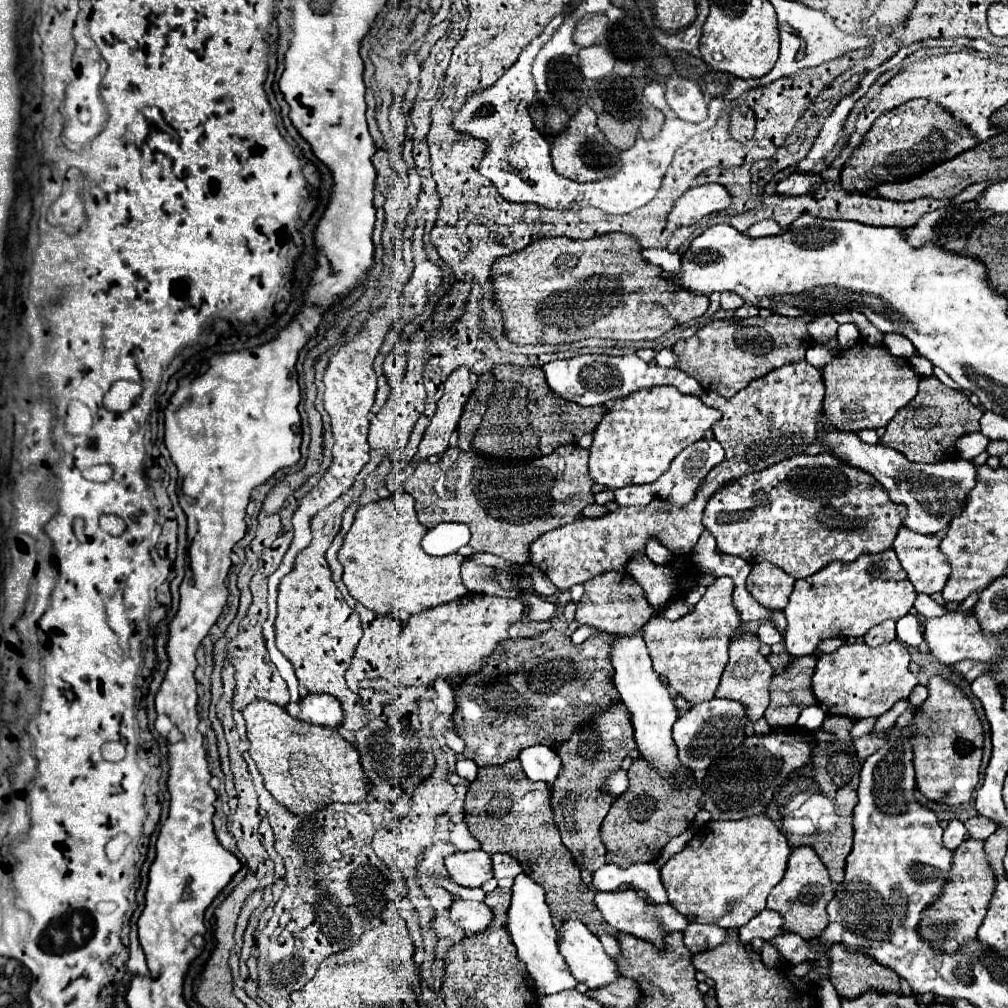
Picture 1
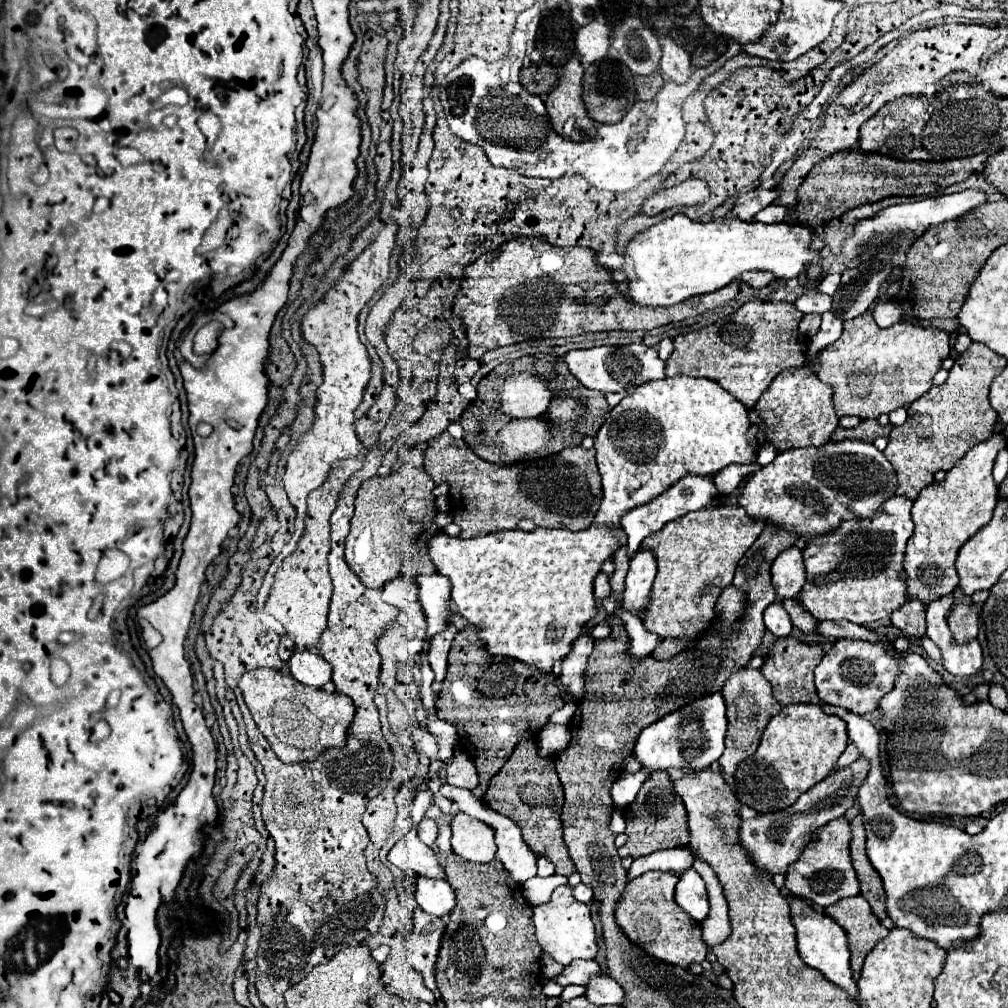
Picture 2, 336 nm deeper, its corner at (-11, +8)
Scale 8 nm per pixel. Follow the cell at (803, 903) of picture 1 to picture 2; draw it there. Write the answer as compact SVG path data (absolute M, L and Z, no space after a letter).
M836 818L836 820L828 822L826 826L822 826L814 834L810 844L804 848L798 862L786 872L786 888L798 898L812 900L820 908L828 908L842 898L858 896L860 886L856 880L856 872L852 868L850 850L848 850L850 838L852 838L850 824L846 818Z

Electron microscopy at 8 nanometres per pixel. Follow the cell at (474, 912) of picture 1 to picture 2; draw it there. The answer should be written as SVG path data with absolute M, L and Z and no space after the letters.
M416 880L416 902L432 916L448 916L456 906L456 890L446 880Z

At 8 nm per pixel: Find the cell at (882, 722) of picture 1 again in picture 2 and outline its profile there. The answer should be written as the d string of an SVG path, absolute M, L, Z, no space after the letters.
M858 758L856 762L832 772L828 778L824 778L824 782L818 782L812 790L802 794L786 810L772 812L772 814L758 814L754 818L742 820L738 832L740 846L746 850L750 862L770 878L774 878L776 874L786 874L788 868L800 858L812 834L824 824L828 824L830 820L844 816L844 812L856 802L858 788L866 780L868 770L870 770L870 762L866 758Z

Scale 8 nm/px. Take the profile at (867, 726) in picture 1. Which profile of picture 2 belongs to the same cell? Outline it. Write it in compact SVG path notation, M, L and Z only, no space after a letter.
M850 742L850 744L848 744L848 748L844 750L844 754L840 756L840 760L838 760L836 768L848 766L848 762L854 762L858 756L860 756L860 754L858 754L858 748L856 748L856 744L854 744L854 742Z

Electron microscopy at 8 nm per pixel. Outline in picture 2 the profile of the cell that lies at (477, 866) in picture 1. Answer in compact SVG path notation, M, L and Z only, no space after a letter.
M458 812L452 820L452 850L468 862L492 862L496 858L494 830L488 824Z

